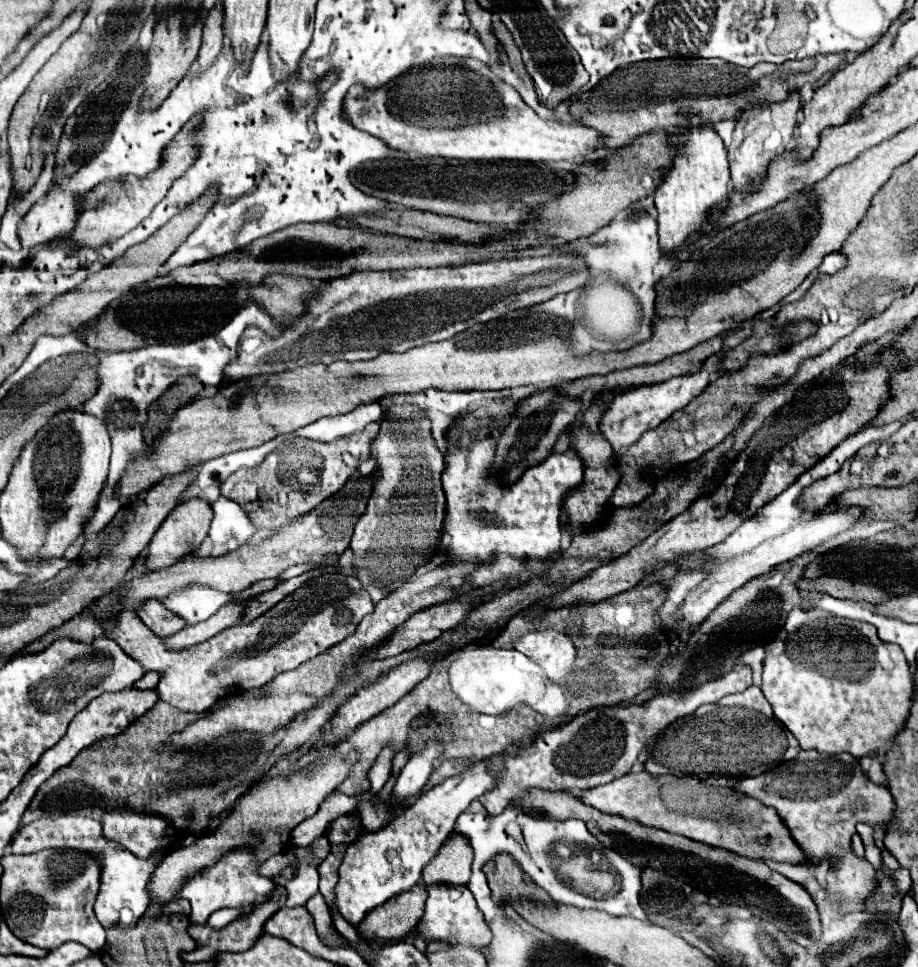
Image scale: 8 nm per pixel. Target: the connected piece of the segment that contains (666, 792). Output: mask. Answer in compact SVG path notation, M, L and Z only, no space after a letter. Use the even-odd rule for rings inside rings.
M647 771L627 773L607 785L579 793L579 797L599 811L621 815L625 819L635 819L647 827L657 827L677 835L695 835L687 829L697 831L697 841L707 845L717 845L733 851L735 855L749 859L773 859L791 865L805 863L803 849L793 841L787 825L777 815L775 809L765 807L757 799L749 797L725 797L717 795L717 787L703 783L697 777L677 777L677 775L651 775ZM725 805L725 807L717 807ZM763 821L763 823L759 823Z

